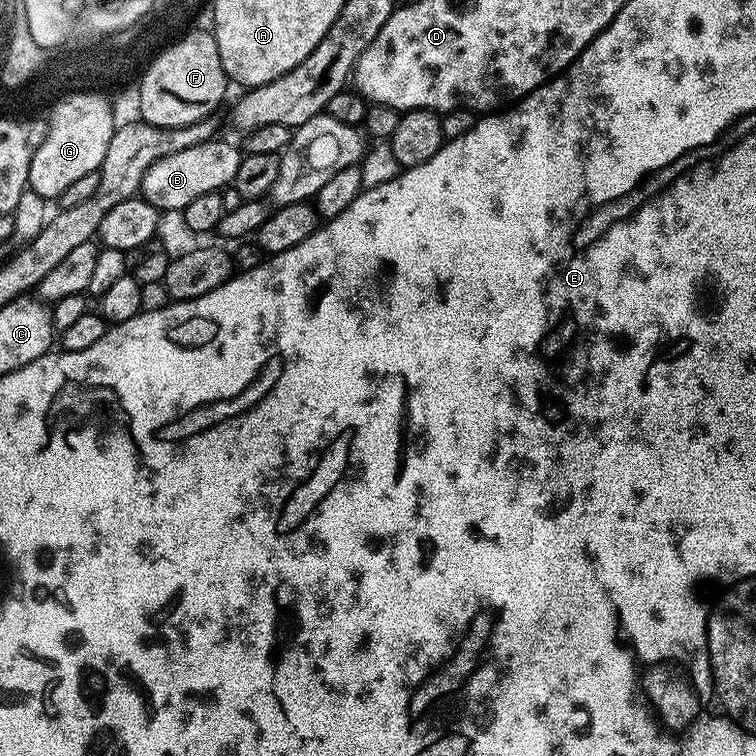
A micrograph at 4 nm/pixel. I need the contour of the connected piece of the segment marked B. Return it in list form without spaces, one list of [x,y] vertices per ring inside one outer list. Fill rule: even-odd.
[[[205,138],[192,148],[178,150],[178,154],[170,154],[166,158],[156,160],[154,166],[146,170],[140,183],[140,192],[143,199],[158,210],[179,213],[186,206],[190,206],[194,198],[229,187],[238,174],[241,155],[241,149],[236,149],[224,140]]]

